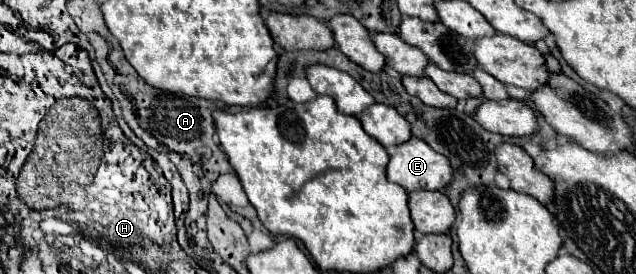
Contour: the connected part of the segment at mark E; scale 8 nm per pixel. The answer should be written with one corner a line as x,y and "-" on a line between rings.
411,138
409,142
399,144
397,154
391,156
387,178
407,192
441,190
453,180
453,168
449,160
429,148
429,144

